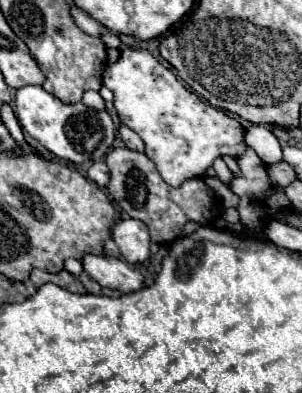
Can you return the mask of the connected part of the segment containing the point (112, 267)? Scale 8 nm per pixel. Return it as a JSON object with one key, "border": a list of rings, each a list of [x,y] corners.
{"border":[[[84,255],[82,257],[84,271],[96,279],[102,287],[118,289],[122,293],[132,293],[138,291],[144,283],[144,277],[130,267],[124,259],[108,257],[108,255]]]}

